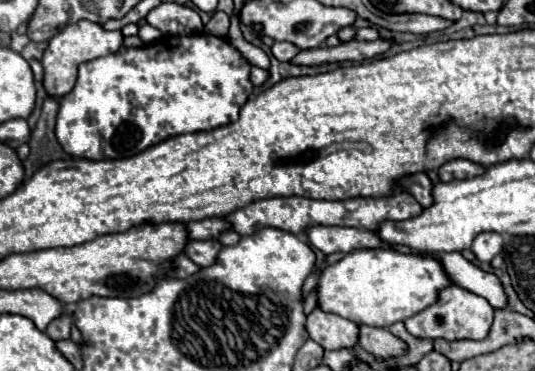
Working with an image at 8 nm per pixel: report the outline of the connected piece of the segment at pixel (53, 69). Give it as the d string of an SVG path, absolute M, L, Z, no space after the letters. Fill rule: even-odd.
M77 21L77 23L71 23L71 25L65 25L51 41L49 41L49 47L45 49L43 53L43 59L41 59L41 65L45 69L45 79L43 79L43 85L45 85L45 91L47 95L51 97L57 97L61 99L63 95L67 95L73 85L75 85L75 79L77 79L77 67L85 61L93 61L97 57L103 57L103 55L109 55L113 51L117 51L119 47L123 45L123 33L121 31L105 31L99 23L91 23L91 21Z

